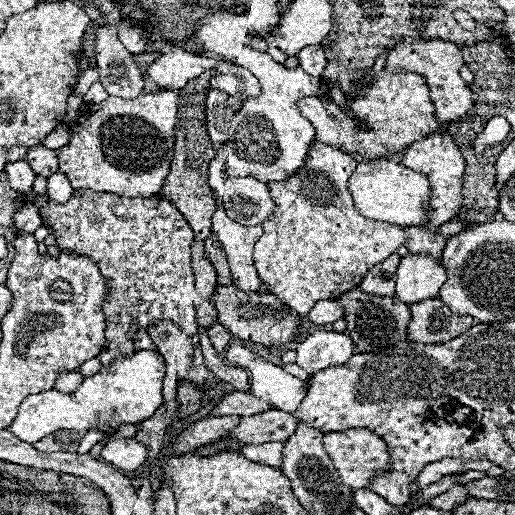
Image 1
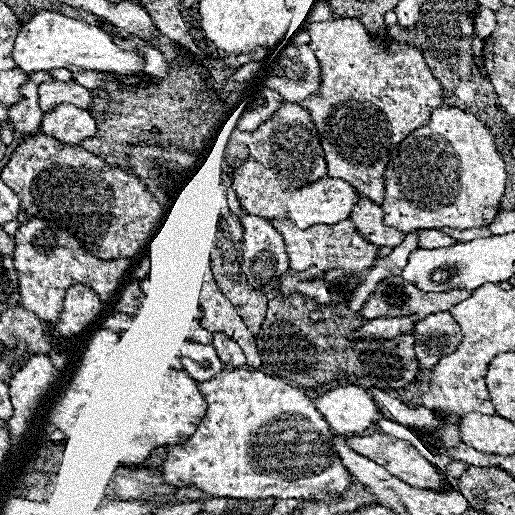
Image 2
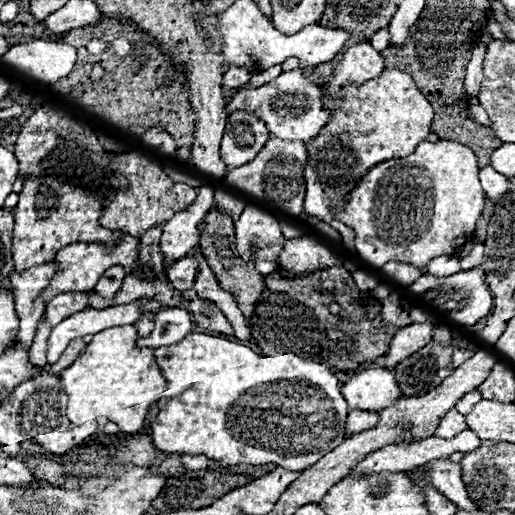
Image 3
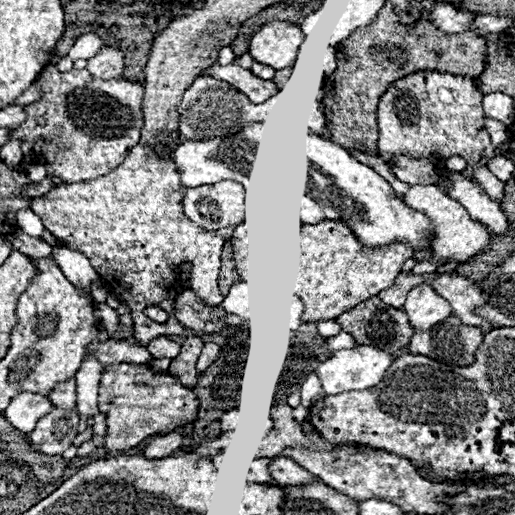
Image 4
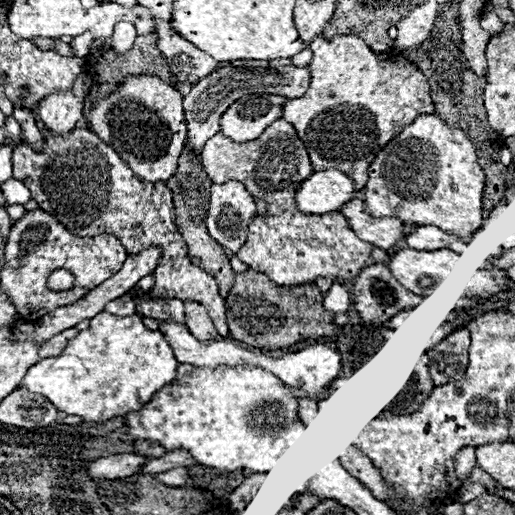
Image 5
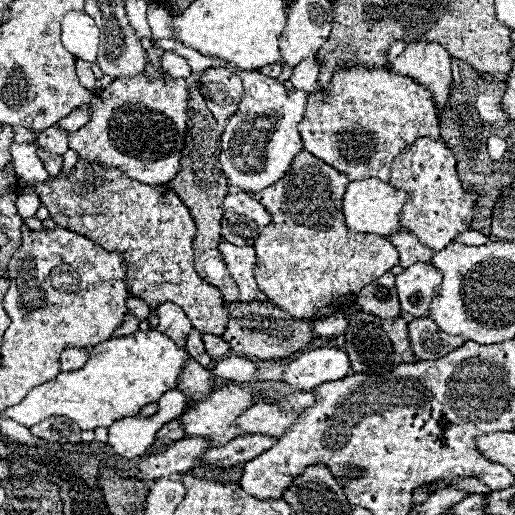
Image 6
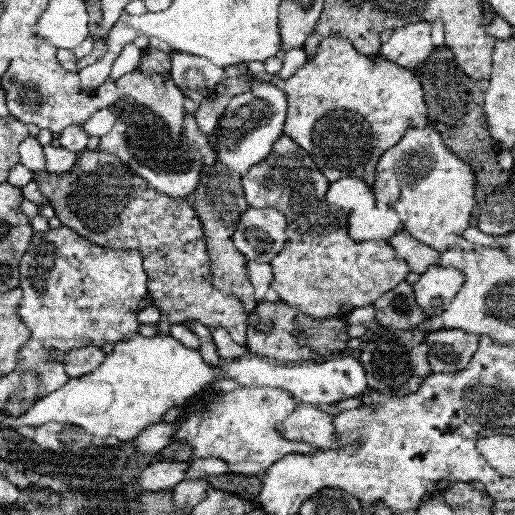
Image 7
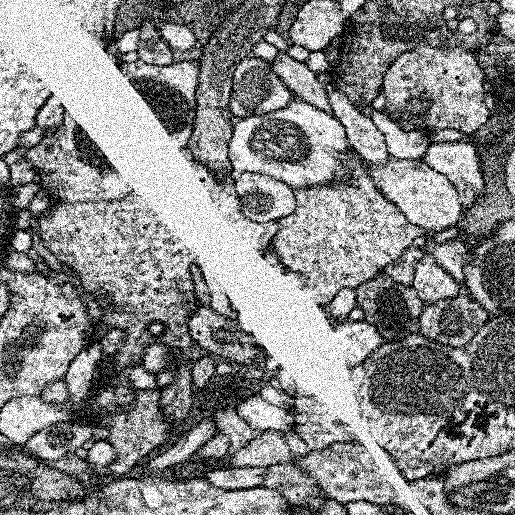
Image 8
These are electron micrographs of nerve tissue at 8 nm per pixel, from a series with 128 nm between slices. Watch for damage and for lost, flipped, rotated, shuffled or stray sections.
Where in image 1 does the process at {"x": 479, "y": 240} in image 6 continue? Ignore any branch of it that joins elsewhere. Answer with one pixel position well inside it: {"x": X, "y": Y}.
{"x": 452, "y": 228}

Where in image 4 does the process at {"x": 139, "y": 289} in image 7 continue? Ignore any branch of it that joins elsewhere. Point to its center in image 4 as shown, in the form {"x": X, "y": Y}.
{"x": 58, "y": 326}

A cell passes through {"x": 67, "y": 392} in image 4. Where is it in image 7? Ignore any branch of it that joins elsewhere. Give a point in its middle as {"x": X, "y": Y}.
{"x": 80, "y": 362}

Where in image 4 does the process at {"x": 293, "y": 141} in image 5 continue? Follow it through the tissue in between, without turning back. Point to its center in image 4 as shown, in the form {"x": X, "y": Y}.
{"x": 324, "y": 264}

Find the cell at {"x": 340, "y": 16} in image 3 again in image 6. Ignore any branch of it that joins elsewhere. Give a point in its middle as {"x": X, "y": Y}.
{"x": 457, "y": 9}

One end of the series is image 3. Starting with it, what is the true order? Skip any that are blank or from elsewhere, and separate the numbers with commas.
3, 2, 5, 7, 6, 1, 8, 4

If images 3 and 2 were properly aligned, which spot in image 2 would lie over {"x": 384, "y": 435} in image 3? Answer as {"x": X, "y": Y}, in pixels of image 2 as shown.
{"x": 383, "y": 467}

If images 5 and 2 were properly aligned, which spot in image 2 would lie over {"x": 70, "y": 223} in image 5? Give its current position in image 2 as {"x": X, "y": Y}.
{"x": 75, "y": 241}

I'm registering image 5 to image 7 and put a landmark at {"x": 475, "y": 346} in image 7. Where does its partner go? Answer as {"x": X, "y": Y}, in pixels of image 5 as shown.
{"x": 471, "y": 349}

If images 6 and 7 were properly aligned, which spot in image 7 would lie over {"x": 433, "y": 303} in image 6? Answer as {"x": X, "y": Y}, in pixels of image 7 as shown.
{"x": 446, "y": 309}

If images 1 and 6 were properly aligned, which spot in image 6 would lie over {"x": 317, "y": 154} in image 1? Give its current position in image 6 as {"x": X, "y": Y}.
{"x": 312, "y": 169}

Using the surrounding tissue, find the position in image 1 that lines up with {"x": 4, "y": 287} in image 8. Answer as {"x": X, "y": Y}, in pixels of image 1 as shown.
{"x": 21, "y": 284}

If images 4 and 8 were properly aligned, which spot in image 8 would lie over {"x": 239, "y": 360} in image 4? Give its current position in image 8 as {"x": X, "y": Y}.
{"x": 240, "y": 375}

